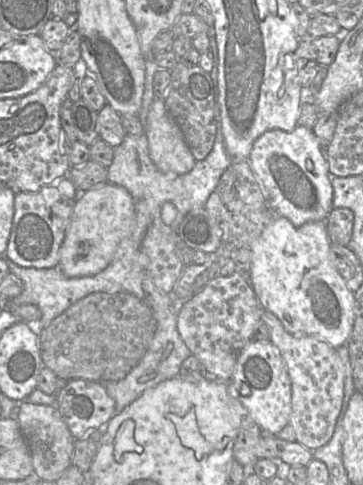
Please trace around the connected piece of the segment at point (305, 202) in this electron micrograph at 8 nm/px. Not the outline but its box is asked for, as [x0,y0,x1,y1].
[248,125,334,227]

